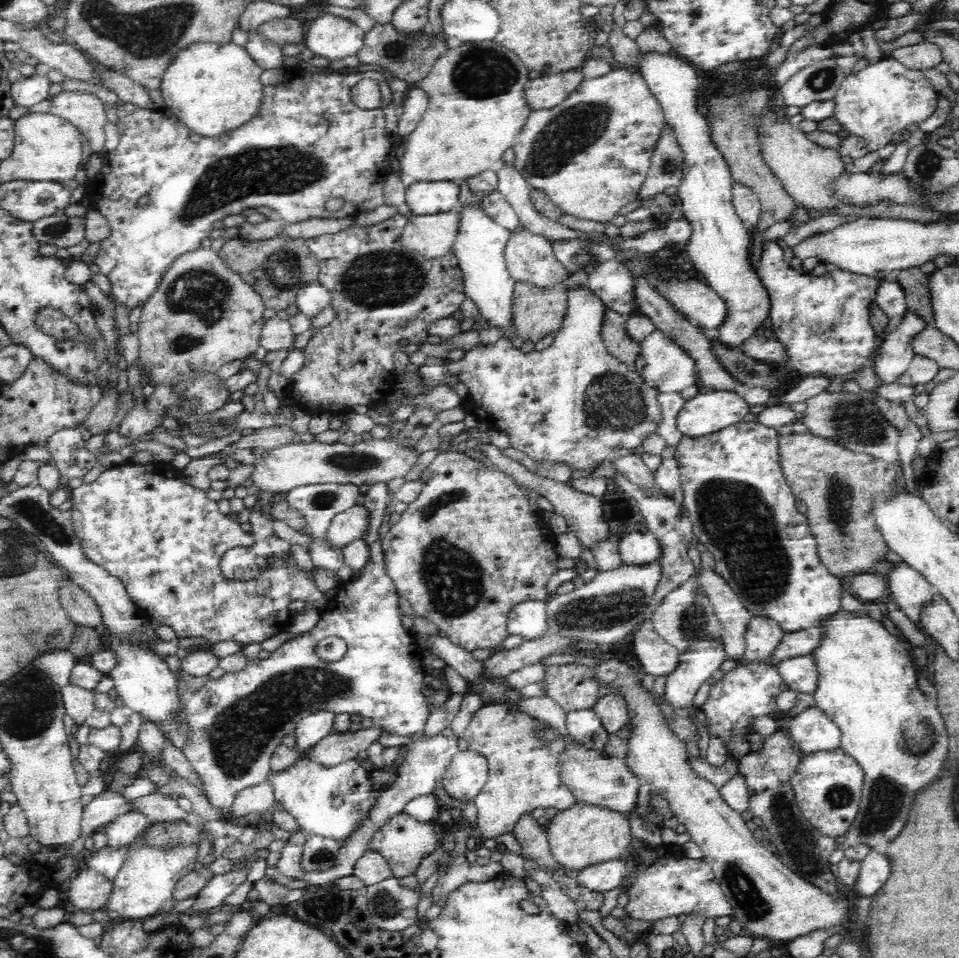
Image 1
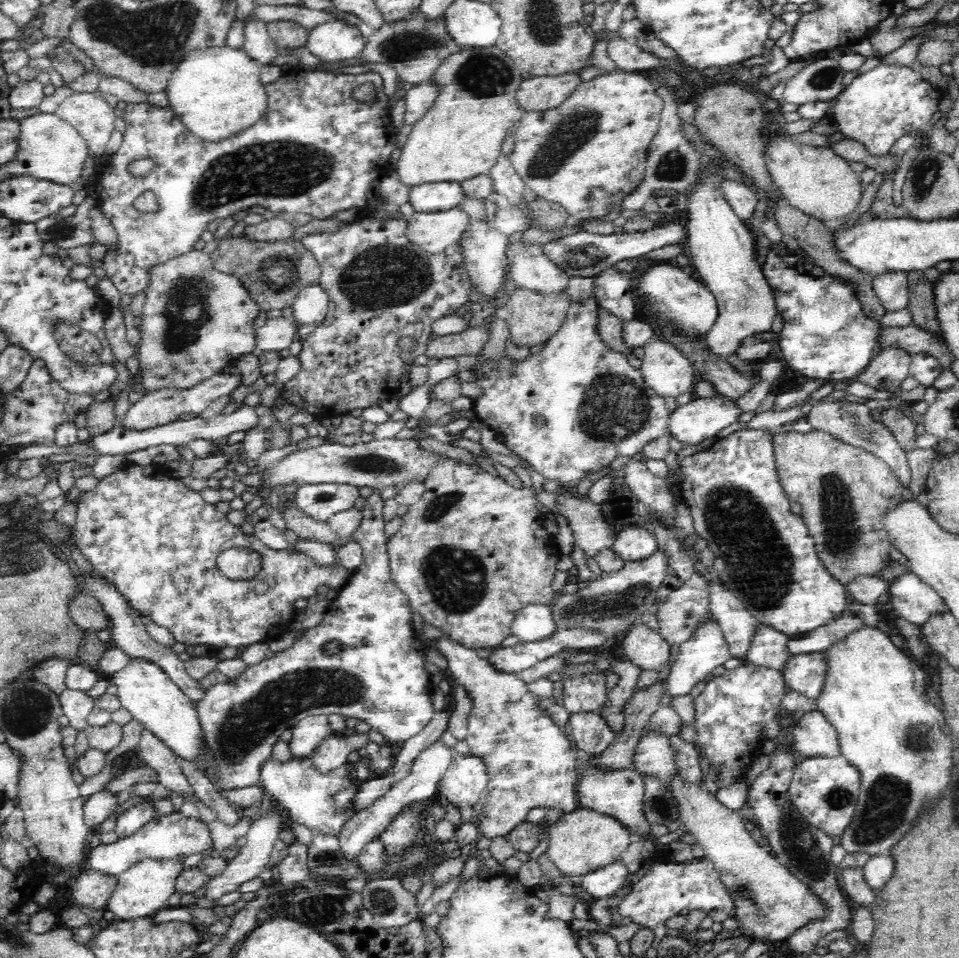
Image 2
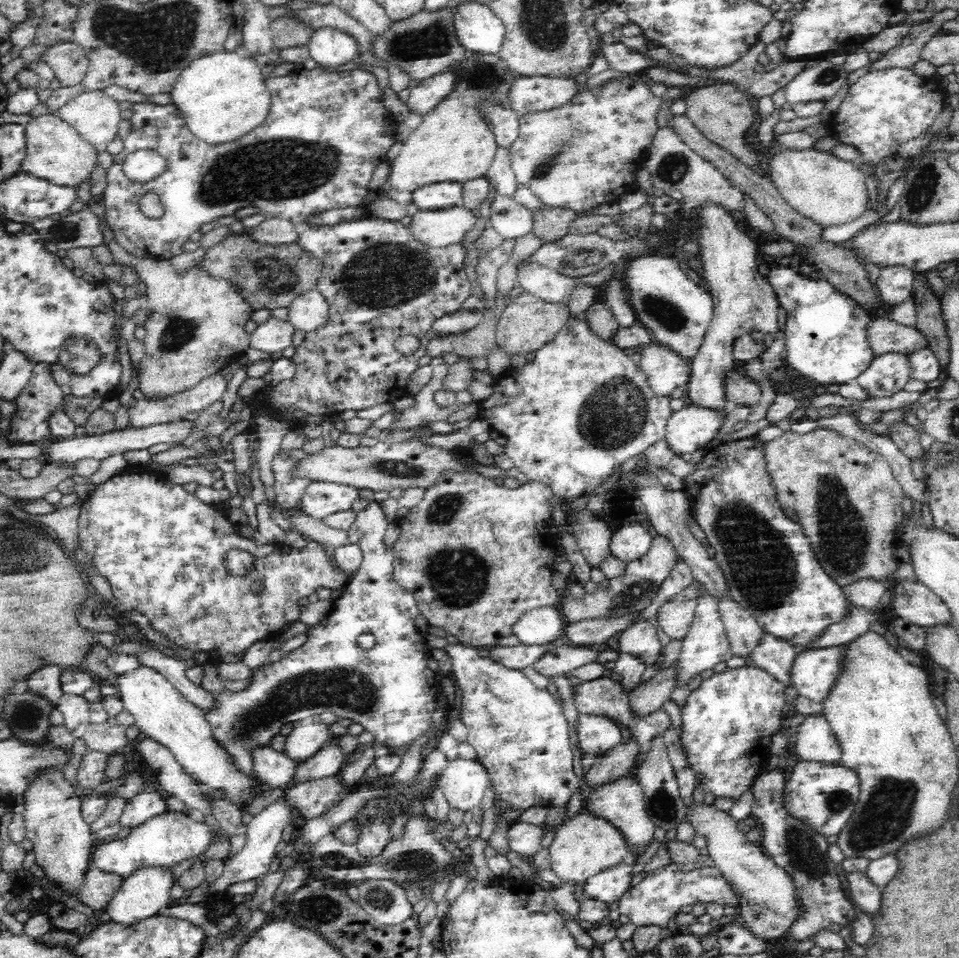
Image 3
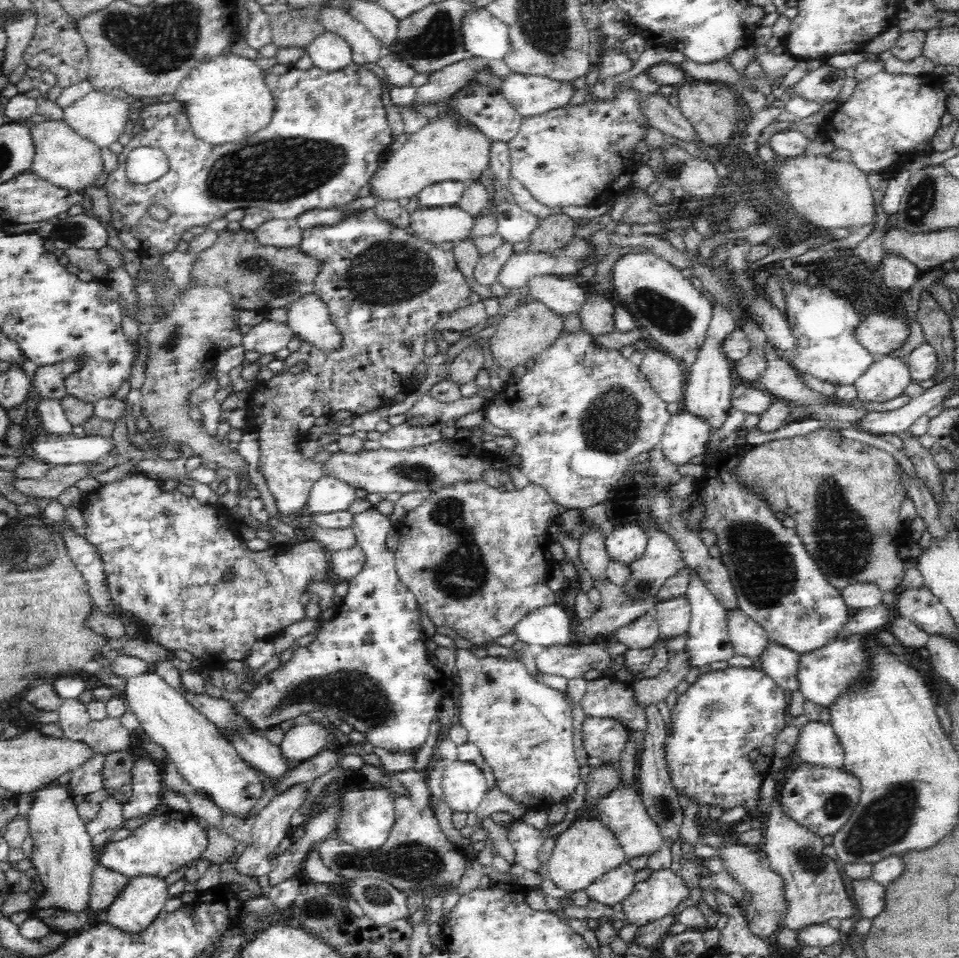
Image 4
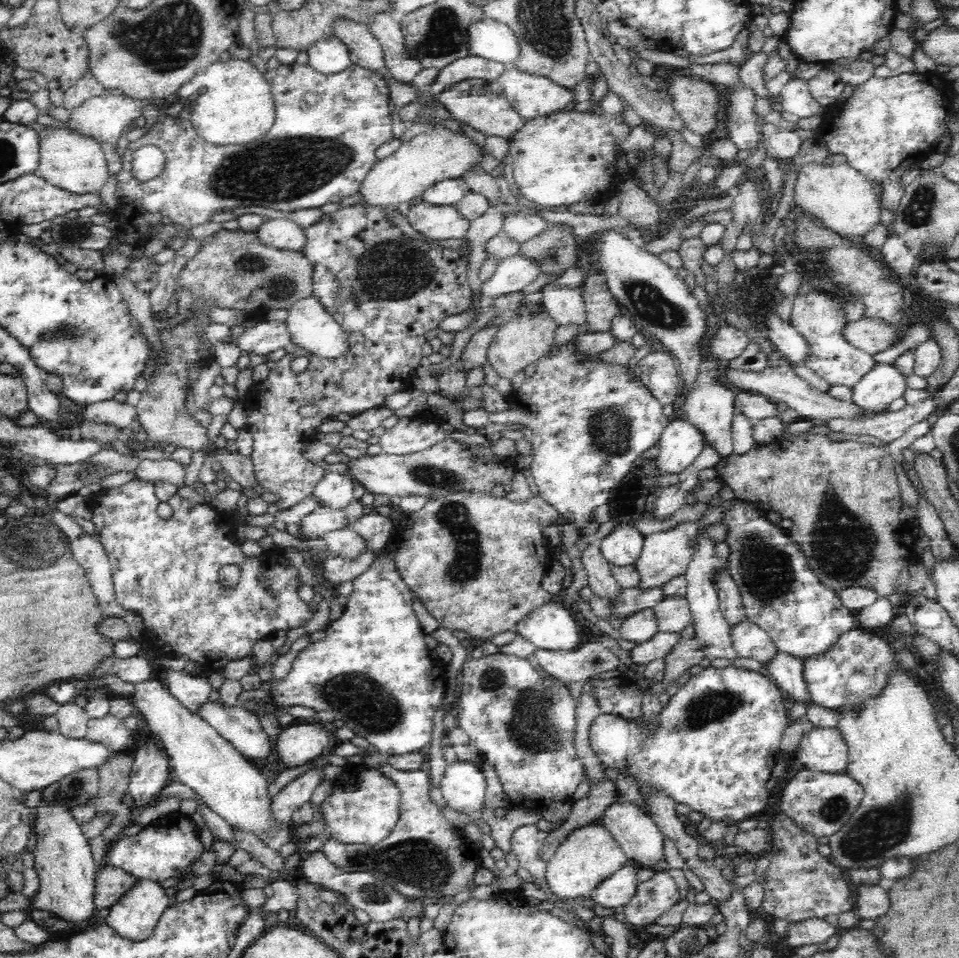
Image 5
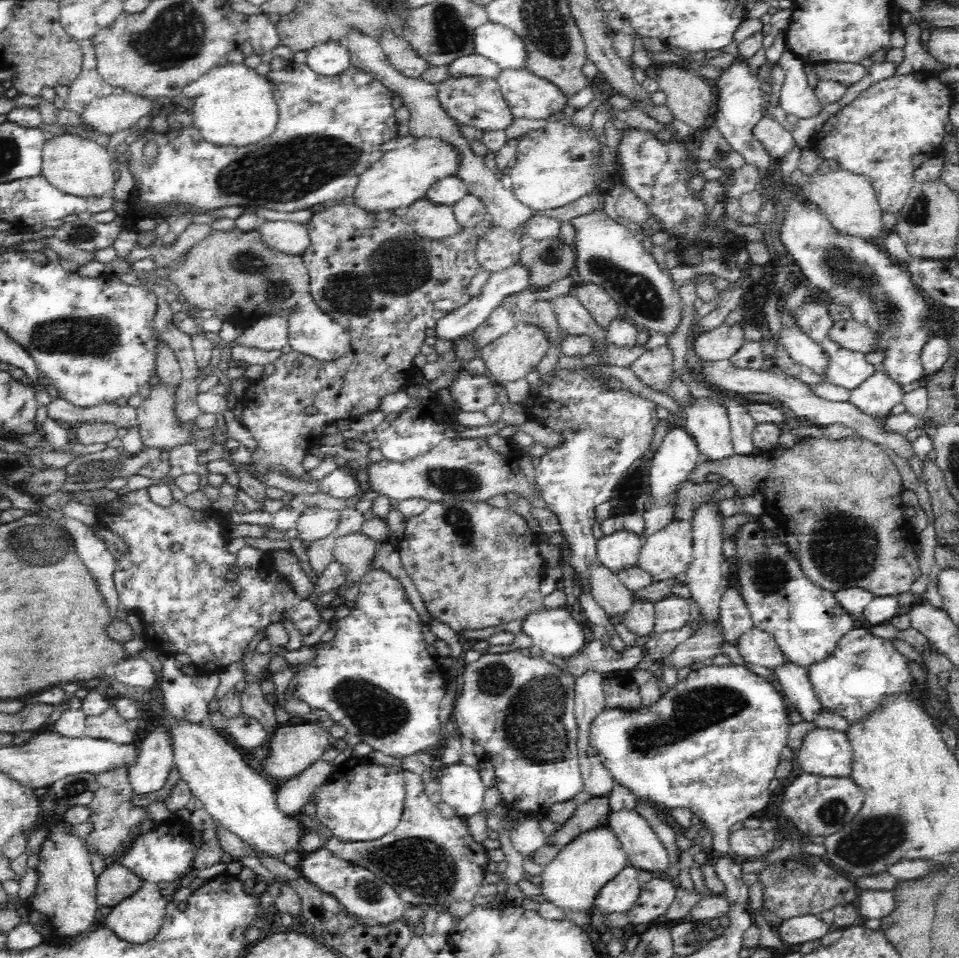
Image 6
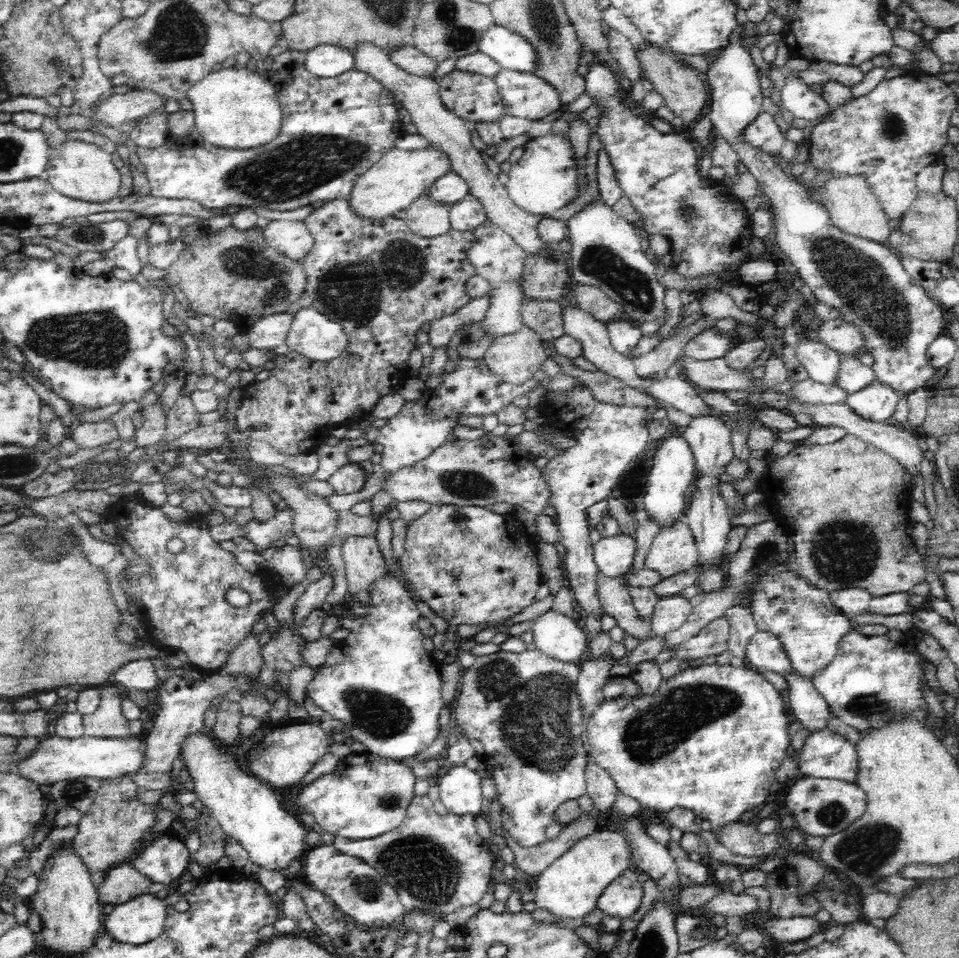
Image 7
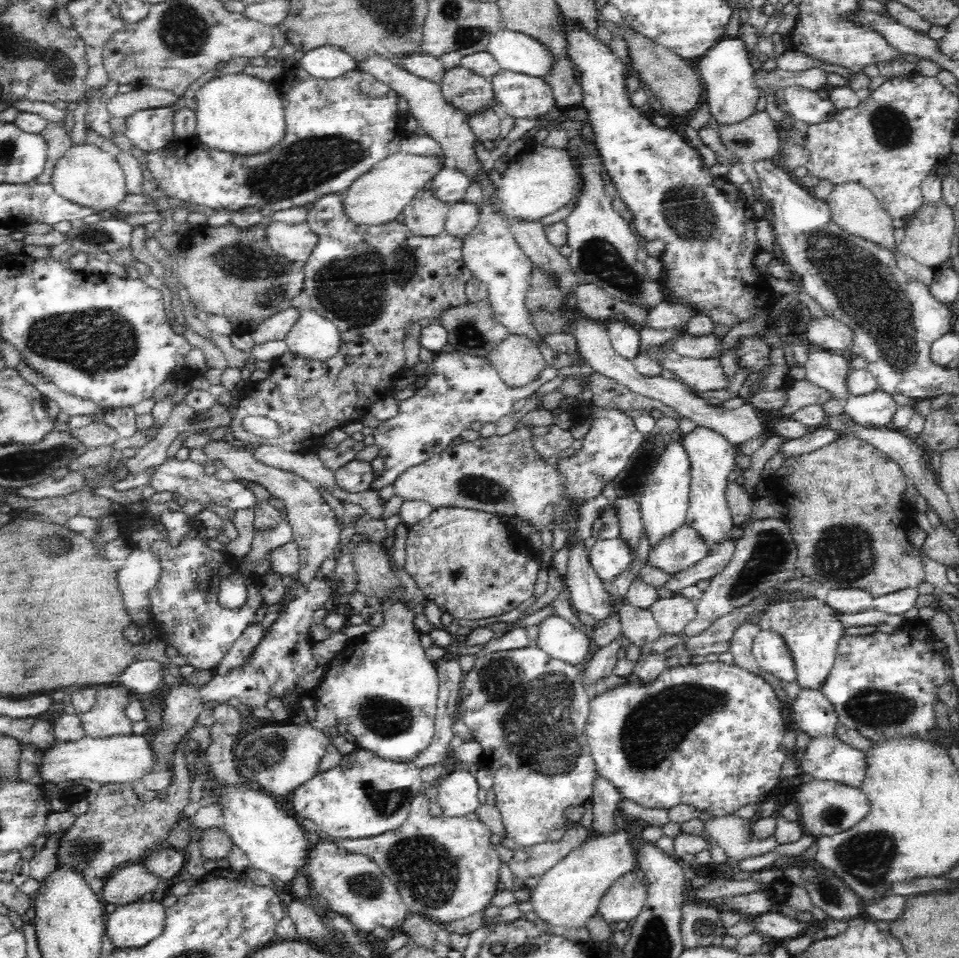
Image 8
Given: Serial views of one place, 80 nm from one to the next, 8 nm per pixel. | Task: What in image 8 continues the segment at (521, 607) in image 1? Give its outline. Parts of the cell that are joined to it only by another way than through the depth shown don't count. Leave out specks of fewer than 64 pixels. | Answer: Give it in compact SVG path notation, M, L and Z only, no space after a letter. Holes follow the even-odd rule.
M556 614L546 616L538 624L537 645L547 656L578 666L582 666L593 652L584 627L576 627Z

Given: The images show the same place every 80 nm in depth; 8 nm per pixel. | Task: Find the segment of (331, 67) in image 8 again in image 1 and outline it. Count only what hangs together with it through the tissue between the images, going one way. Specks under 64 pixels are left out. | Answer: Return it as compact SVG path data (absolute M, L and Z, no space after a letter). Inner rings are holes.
M320 12L306 24L304 36L303 46L310 48L314 55L340 60L357 54L366 32L350 18Z

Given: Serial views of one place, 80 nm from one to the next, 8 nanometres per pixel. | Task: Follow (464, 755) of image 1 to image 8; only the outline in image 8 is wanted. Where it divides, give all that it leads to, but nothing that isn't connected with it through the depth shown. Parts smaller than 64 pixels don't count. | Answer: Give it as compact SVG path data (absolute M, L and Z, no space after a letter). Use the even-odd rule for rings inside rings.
M450 767L447 774L436 780L437 802L444 816L464 816L480 808L478 778L468 770Z

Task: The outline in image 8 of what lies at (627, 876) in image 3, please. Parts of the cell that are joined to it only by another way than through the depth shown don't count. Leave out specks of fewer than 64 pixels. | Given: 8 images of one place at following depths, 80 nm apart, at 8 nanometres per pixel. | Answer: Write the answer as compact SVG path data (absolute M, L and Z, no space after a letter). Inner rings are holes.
M631 871L620 876L606 889L597 910L608 923L629 921L640 914L646 898L647 886Z

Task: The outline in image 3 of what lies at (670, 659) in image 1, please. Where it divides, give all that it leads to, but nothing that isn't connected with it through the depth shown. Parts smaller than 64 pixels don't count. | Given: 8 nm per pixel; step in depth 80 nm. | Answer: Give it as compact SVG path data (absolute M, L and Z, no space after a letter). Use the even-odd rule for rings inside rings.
M637 619L619 638L619 649L644 663L646 669L662 658L662 642L656 627L644 619Z

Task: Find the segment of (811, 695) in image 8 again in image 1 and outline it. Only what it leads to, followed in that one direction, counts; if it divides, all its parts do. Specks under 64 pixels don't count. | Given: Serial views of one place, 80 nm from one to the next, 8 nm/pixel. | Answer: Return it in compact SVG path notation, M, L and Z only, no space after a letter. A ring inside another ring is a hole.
M751 615L744 632L746 650L743 657L750 662L760 662L768 658L784 634L785 631L778 622L766 616Z

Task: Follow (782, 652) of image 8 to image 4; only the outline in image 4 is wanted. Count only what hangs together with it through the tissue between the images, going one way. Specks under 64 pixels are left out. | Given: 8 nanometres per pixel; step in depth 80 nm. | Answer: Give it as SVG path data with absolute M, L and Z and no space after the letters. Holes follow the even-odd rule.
M739 607L727 610L725 620L734 655L758 658L768 646L766 630Z

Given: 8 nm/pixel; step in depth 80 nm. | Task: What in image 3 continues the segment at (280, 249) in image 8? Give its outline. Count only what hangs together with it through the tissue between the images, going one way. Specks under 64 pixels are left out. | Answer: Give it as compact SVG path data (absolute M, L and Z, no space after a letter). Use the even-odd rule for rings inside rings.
M283 218L264 219L258 226L245 228L244 232L259 244L294 244L299 240L295 224Z

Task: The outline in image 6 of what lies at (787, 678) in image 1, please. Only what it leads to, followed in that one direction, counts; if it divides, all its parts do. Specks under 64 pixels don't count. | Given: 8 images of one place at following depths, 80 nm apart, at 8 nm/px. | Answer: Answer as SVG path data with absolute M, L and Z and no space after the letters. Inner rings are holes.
M858 623L837 645L826 660L814 662L807 668L815 698L825 709L846 717L848 722L858 722L864 720L870 709L879 707L888 695L914 689L909 660L896 650L891 640L875 636Z

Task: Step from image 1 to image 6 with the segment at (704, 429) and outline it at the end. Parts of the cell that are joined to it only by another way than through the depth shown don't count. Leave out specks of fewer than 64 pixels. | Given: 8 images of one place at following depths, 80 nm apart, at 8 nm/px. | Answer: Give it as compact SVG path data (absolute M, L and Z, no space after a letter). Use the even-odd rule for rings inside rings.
M671 425L667 429L660 447L653 454L650 469L650 496L652 500L676 495L680 484L688 480L690 472L697 466L697 460L701 455L694 435L686 427Z

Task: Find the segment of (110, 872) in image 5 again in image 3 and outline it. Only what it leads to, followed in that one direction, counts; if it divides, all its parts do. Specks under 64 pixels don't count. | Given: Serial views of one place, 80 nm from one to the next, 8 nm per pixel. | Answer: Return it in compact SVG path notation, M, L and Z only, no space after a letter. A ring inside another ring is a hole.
M90 866L77 892L77 898L82 904L90 906L94 911L104 911L111 896L121 885L123 875L106 873Z

